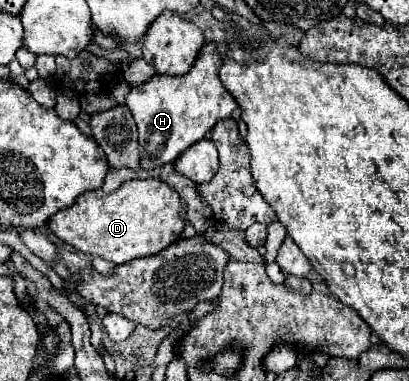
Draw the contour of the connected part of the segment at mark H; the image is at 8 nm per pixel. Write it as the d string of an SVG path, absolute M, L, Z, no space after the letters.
M206 44L188 74L154 74L148 82L130 90L126 96L126 106L130 108L138 126L140 168L154 170L164 164L172 164L194 142L202 140L206 132L216 126L216 122L230 118L230 114L236 110L236 102L230 98L228 90L218 78L220 66L222 58L216 52L216 46Z

